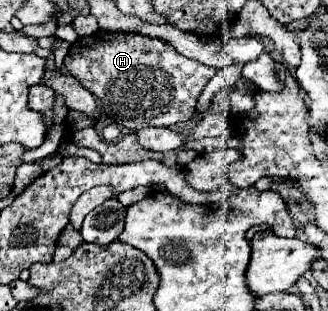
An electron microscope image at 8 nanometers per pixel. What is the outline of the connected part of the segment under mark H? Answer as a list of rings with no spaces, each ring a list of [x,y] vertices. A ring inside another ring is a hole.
[[[105,33],[77,39],[65,55],[65,69],[101,103],[101,111],[129,131],[141,127],[173,127],[189,121],[201,89],[217,69],[177,53],[161,39],[139,33]]]

